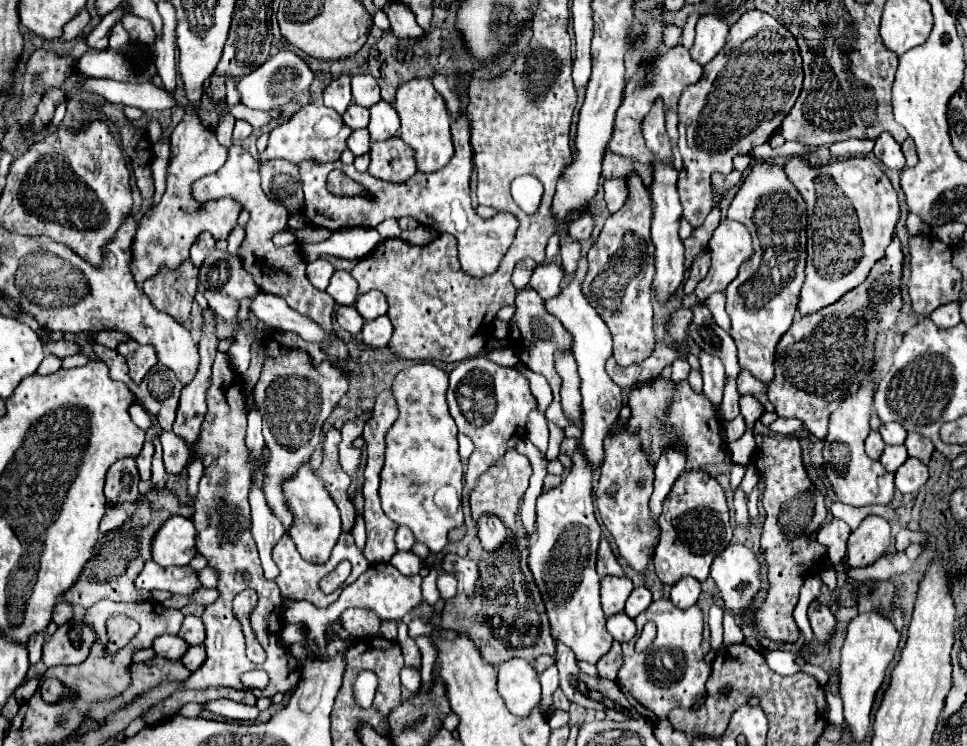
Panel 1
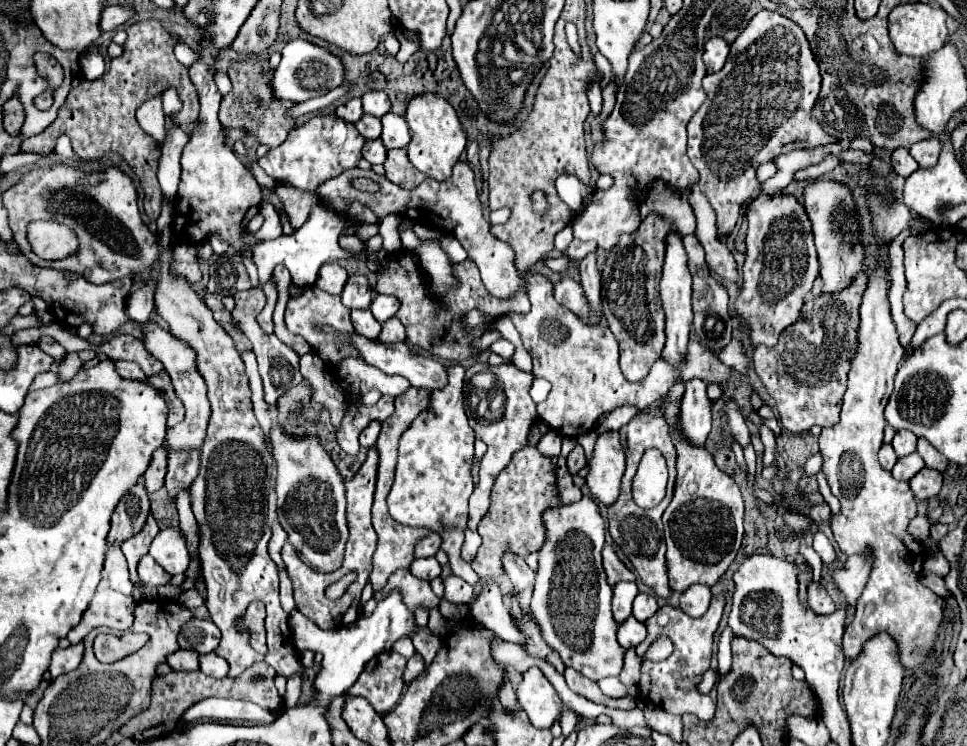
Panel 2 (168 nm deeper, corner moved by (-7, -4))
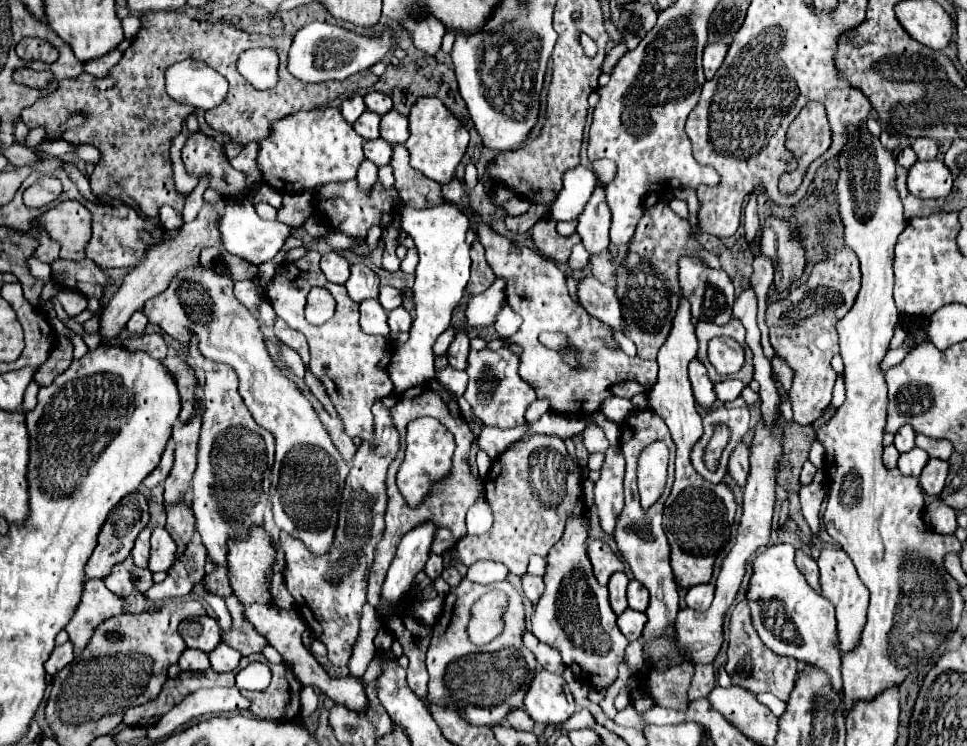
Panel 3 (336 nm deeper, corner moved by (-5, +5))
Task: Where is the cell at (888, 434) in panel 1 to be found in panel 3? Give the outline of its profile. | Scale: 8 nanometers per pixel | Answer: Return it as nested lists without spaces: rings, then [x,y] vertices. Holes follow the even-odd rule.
[[[905,425],[905,427],[901,427],[897,431],[897,435],[895,435],[895,447],[897,447],[899,453],[911,451],[915,447],[915,431],[913,431],[913,427]]]

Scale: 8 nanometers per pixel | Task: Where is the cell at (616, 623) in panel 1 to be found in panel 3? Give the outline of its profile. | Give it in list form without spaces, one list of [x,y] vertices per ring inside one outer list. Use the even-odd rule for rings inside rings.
[[[625,609],[619,619],[617,619],[617,625],[621,629],[621,633],[629,639],[629,641],[637,641],[643,633],[643,627],[645,627],[645,621],[647,621],[647,615],[641,613],[641,611],[635,611],[635,609]]]

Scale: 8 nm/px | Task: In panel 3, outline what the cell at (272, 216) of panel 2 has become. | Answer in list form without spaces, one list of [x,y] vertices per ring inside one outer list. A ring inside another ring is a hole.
[[[203,203],[203,209],[195,217],[195,221],[185,223],[183,229],[179,229],[171,239],[165,239],[165,241],[161,241],[161,245],[153,245],[153,249],[145,251],[145,257],[141,259],[141,263],[135,265],[125,275],[123,285],[119,287],[119,291],[105,305],[105,309],[101,313],[101,329],[99,329],[101,337],[105,337],[105,339],[119,337],[121,331],[125,329],[127,321],[131,319],[131,315],[135,311],[141,311],[147,299],[163,293],[169,287],[169,279],[173,277],[173,273],[177,273],[177,271],[181,271],[181,269],[185,269],[189,265],[197,265],[201,249],[205,249],[209,245],[221,244],[216,221],[219,221],[219,215],[215,213],[215,209],[209,203]]]

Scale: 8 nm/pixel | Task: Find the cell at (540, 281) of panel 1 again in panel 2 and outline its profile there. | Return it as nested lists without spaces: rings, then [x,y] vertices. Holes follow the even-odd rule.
[[[561,278],[553,284],[553,296],[559,304],[567,306],[571,312],[575,312],[581,318],[587,318],[589,308],[587,308],[587,300],[583,296],[583,290],[579,286],[579,282],[575,282],[573,278]]]

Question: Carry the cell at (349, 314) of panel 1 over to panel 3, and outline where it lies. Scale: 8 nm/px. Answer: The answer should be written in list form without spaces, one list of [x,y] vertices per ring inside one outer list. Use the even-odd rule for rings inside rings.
[[[367,299],[361,303],[361,329],[371,335],[383,335],[389,337],[389,325],[387,325],[387,313],[381,309],[381,303],[377,299]]]

